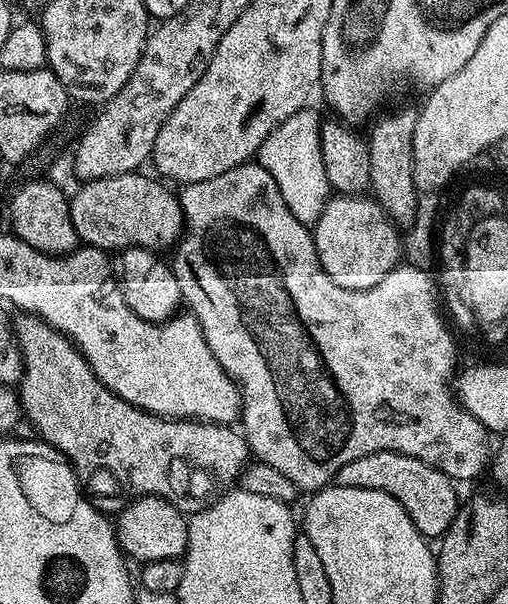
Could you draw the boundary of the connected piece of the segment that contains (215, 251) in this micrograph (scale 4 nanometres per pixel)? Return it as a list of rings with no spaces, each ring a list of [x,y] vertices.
[[[259,162],[240,164],[238,168],[227,170],[227,174],[184,185],[180,189],[179,199],[181,213],[185,215],[185,227],[171,252],[173,273],[175,278],[179,278],[184,307],[199,322],[203,338],[207,338],[207,346],[211,346],[211,354],[215,354],[219,366],[223,366],[223,370],[238,386],[241,393],[239,424],[245,441],[249,444],[250,453],[258,461],[275,467],[305,494],[315,493],[334,483],[337,471],[347,466],[347,462],[355,462],[355,458],[363,458],[376,452],[398,452],[404,456],[419,458],[419,462],[427,462],[427,466],[447,474],[454,482],[473,480],[484,468],[486,471],[491,460],[490,433],[485,431],[479,418],[462,408],[460,399],[455,395],[453,383],[459,363],[457,364],[457,344],[453,341],[454,333],[449,328],[450,333],[445,329],[445,324],[437,313],[437,296],[433,293],[436,292],[435,285],[421,275],[416,263],[398,264],[384,276],[383,282],[375,282],[375,286],[367,290],[347,290],[343,286],[335,286],[335,282],[331,282],[329,275],[321,268],[310,225],[299,222],[299,218],[295,218],[295,214],[287,210],[287,202],[283,202],[283,194],[279,194],[275,178],[271,178],[271,174],[267,174],[267,170],[263,170]]]

